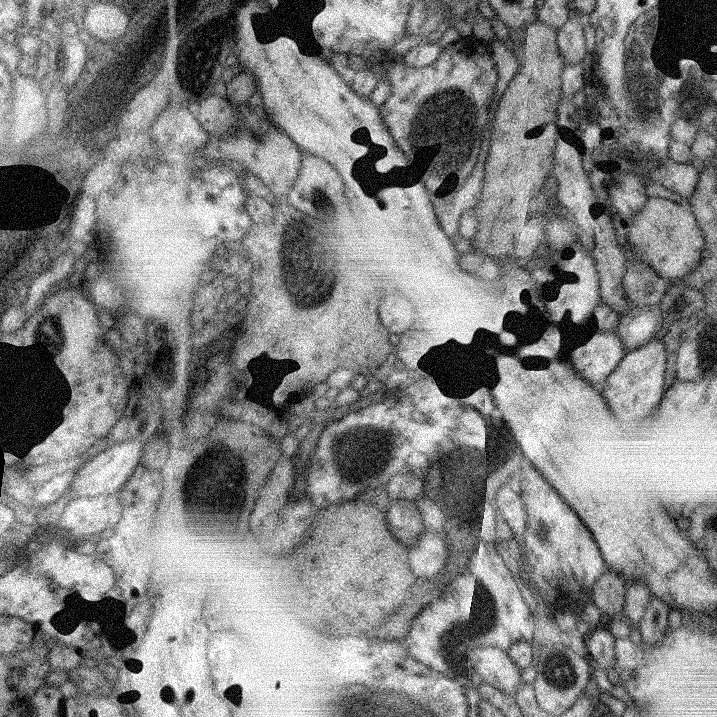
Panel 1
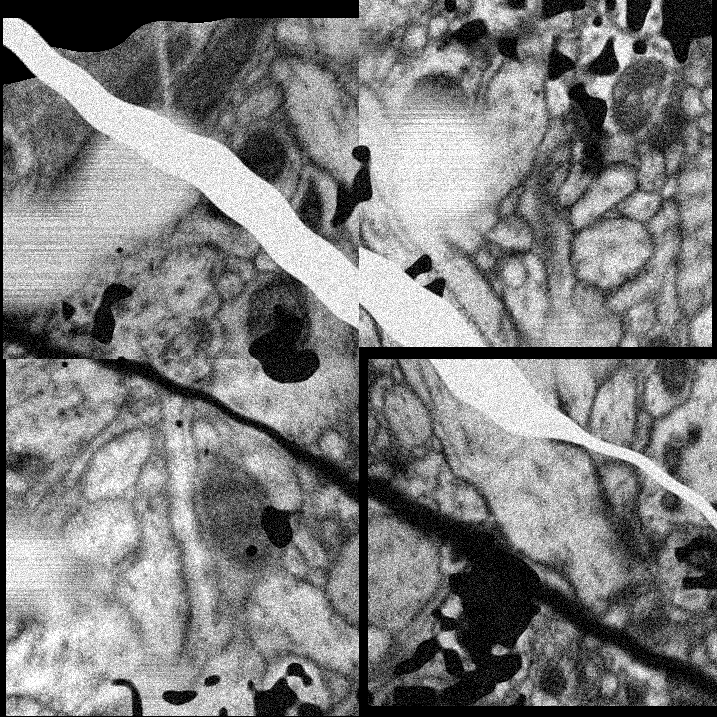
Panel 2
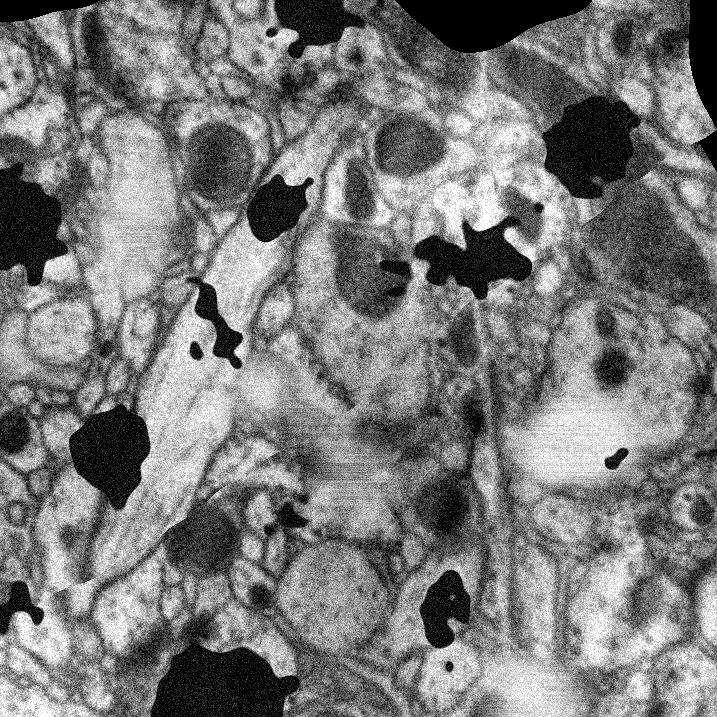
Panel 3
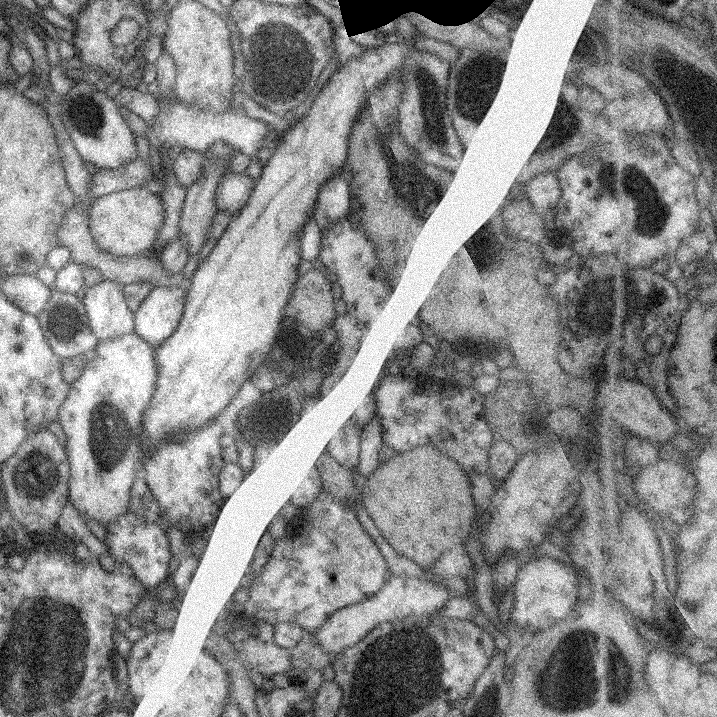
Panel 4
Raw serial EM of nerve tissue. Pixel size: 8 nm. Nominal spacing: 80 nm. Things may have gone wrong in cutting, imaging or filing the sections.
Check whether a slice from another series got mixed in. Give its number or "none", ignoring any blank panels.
none

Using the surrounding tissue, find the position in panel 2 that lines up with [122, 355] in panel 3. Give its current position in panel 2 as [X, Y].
[539, 299]

